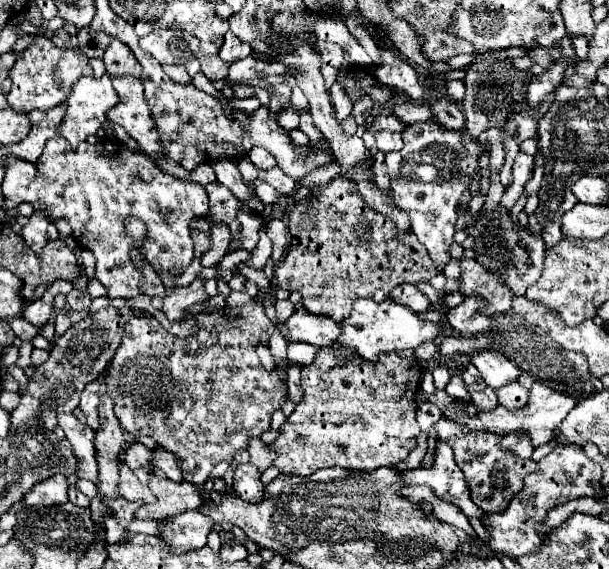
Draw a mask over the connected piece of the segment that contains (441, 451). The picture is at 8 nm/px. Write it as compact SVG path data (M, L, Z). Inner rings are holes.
M437 439L435 461L431 469L403 471L403 481L409 485L429 485L439 499L457 505L469 519L475 517L485 523L485 511L471 501L465 477L453 459L453 449L445 445L445 441Z

